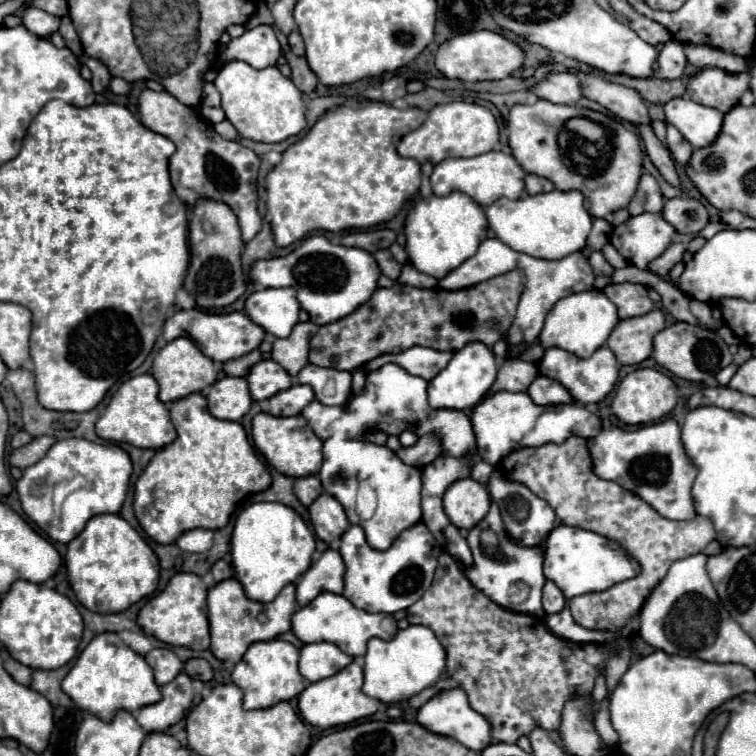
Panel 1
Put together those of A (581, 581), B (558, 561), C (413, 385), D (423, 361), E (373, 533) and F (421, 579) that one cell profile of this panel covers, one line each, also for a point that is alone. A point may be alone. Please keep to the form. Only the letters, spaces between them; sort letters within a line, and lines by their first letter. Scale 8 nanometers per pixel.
A B
C
D
E
F

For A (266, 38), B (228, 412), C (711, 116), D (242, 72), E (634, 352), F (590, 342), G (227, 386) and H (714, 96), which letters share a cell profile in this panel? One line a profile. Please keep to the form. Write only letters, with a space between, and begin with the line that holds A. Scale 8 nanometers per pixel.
A
B G
C
D
E
F
H

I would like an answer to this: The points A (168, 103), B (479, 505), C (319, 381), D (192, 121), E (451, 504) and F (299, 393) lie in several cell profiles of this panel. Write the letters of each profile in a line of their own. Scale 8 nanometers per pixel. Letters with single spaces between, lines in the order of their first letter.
A D
B E
C
F

